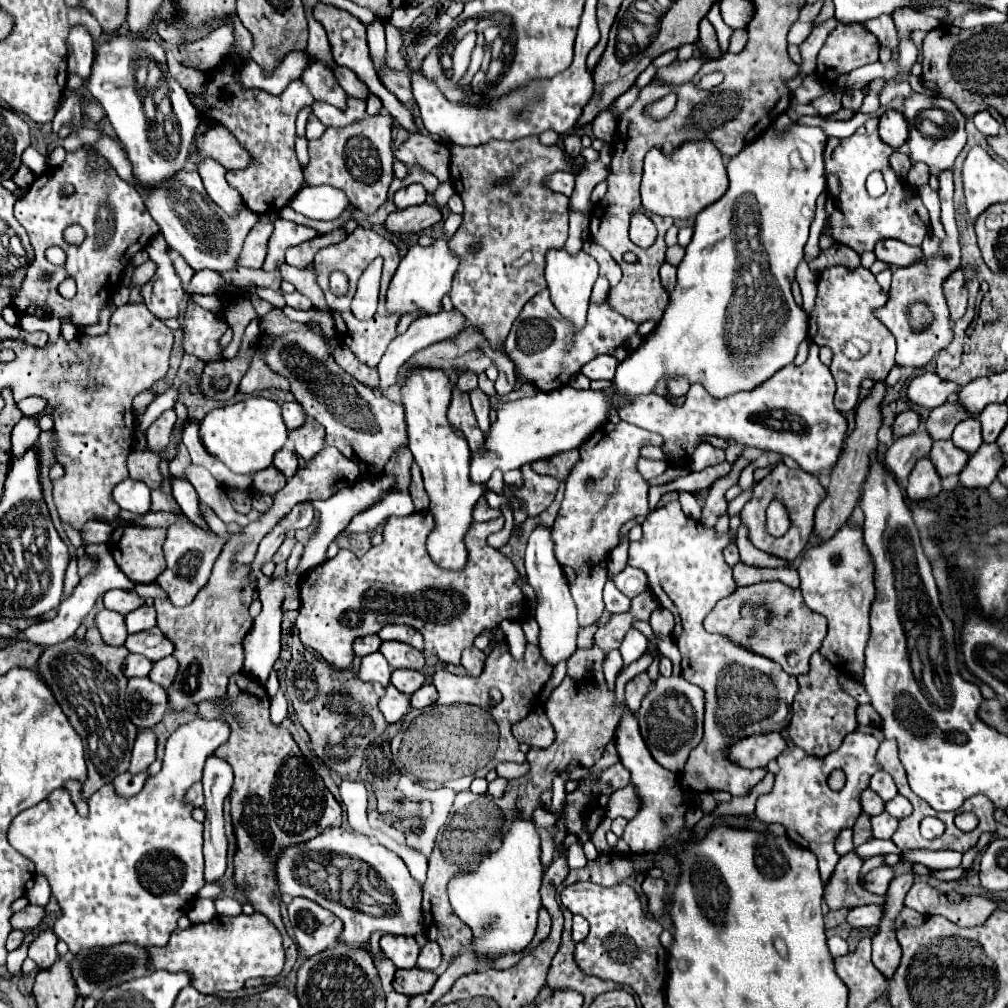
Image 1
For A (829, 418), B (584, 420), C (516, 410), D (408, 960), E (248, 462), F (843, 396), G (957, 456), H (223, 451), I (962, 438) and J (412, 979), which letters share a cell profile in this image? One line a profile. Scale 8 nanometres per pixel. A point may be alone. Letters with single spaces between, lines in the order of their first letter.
A
B C
D
E H
F
G
I
J

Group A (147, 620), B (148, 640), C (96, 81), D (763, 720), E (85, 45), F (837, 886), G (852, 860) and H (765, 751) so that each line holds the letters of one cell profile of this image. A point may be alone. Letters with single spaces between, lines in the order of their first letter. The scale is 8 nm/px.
A
B
C
D
E
F G
H

